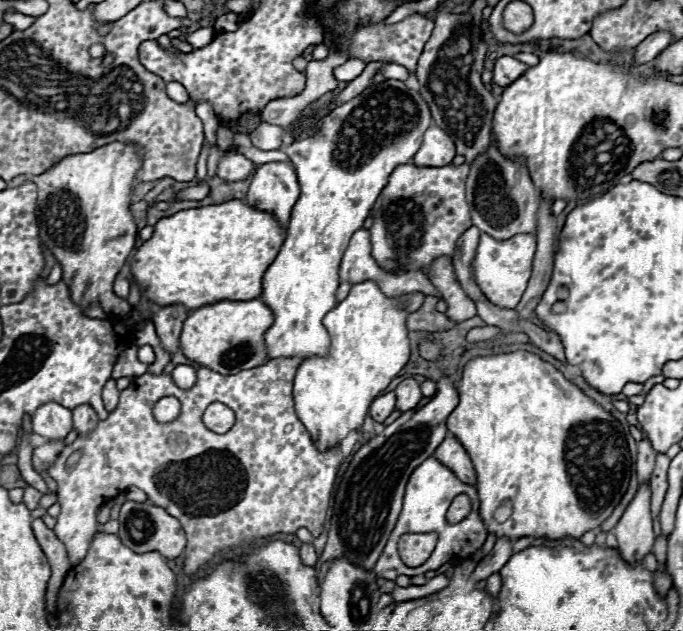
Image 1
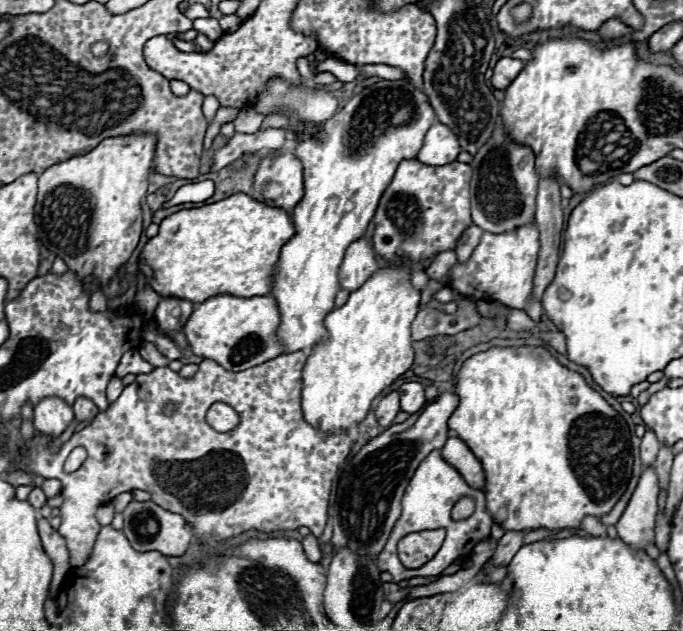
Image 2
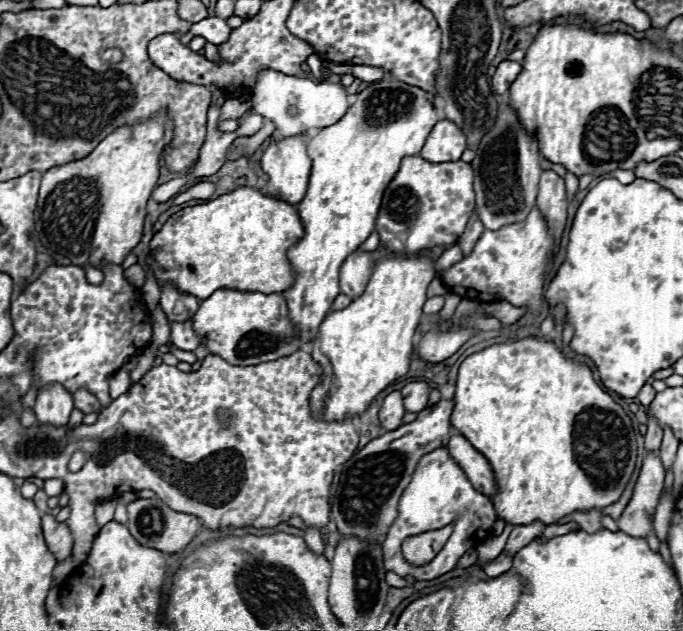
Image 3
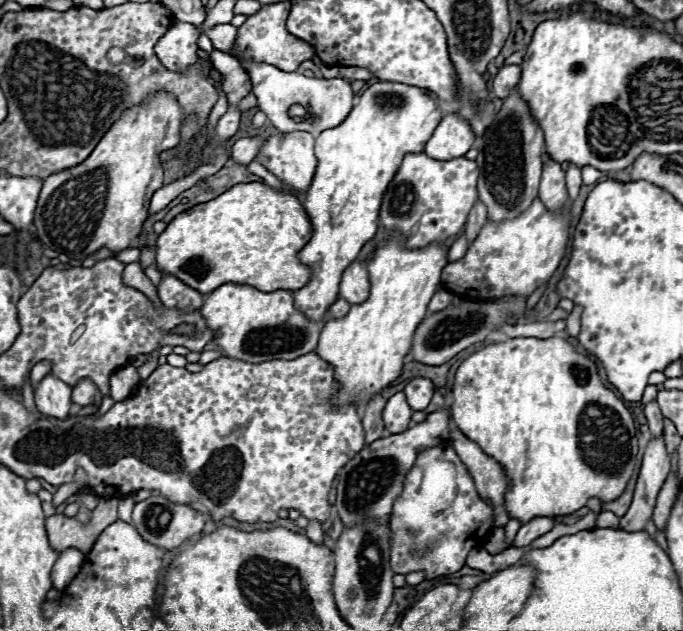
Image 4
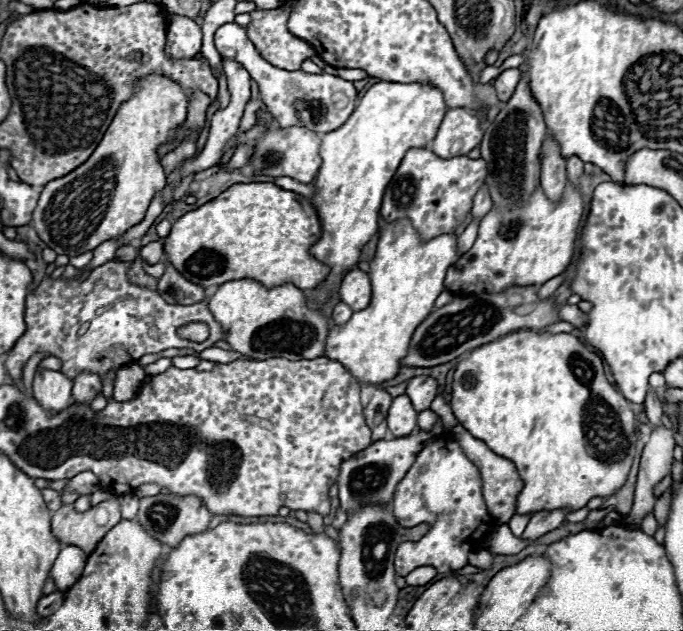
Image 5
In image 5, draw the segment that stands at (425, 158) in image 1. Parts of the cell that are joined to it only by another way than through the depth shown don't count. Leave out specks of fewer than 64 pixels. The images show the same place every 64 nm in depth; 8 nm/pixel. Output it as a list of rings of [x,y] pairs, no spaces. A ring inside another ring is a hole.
[[[454,108],[446,112],[436,138],[430,144],[430,150],[434,150],[438,158],[466,156],[480,144],[480,140],[482,128],[478,118],[466,108]]]

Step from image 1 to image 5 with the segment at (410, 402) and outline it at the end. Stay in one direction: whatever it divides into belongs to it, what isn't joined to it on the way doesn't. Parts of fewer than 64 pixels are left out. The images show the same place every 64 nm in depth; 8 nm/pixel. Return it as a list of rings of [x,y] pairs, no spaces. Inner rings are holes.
[[[414,376],[414,378],[408,380],[406,394],[410,396],[412,406],[418,412],[422,412],[422,410],[430,408],[430,402],[438,394],[438,382],[434,378],[430,378],[430,376]]]

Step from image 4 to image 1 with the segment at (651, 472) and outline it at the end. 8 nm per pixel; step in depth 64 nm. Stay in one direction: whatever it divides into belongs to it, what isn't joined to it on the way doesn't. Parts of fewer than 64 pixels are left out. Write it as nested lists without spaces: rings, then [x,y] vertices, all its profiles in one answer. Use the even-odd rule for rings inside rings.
[[[642,486],[630,506],[626,508],[624,516],[614,528],[618,538],[618,550],[622,558],[630,564],[642,562],[646,554],[652,552],[654,532],[652,532],[652,518],[650,518],[650,488]]]

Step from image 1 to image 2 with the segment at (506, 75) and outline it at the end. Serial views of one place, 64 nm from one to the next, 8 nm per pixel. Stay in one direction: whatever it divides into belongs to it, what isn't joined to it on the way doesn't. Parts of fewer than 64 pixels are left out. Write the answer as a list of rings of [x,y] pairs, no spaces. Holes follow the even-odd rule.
[[[500,58],[494,66],[494,76],[492,76],[492,86],[498,90],[506,90],[510,86],[510,82],[522,72],[524,62],[522,60],[514,60],[514,58]]]

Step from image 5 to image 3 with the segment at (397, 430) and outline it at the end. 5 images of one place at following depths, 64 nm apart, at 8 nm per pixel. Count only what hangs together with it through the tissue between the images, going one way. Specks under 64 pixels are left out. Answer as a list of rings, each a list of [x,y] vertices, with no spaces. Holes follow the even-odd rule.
[[[396,390],[384,398],[380,412],[378,412],[378,418],[380,418],[380,424],[384,430],[396,430],[402,424],[400,420],[404,414],[406,414],[406,410],[402,404],[402,394]]]

